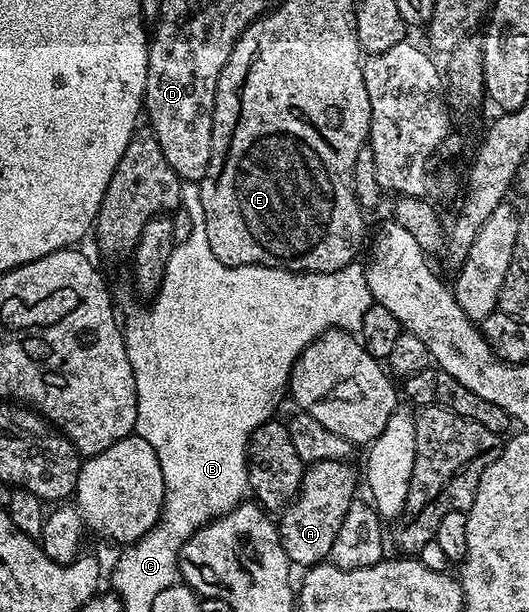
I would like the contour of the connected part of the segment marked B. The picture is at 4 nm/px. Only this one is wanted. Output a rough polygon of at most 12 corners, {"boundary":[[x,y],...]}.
{"boundary":[[203,205],[124,323],[167,536],[250,497],[297,357],[365,266],[224,266]]}

